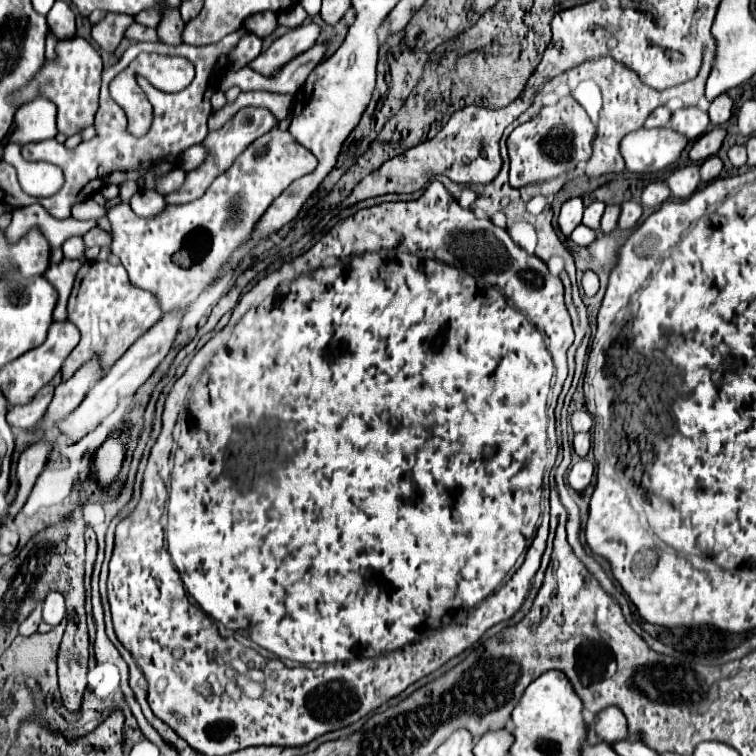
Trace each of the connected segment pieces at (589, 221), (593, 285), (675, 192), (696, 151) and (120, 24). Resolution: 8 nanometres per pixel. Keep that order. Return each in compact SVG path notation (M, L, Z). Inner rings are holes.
M592 201L592 205L588 205L586 209L584 209L584 219L582 219L582 223L586 225L586 227L590 227L590 229L598 229L600 227L600 217L602 217L602 213L604 213L604 203L600 203L600 201Z
M586 271L582 275L582 289L584 289L584 293L588 297L596 295L596 291L598 291L598 275L594 271Z
M692 163L688 167L676 169L670 177L668 177L668 187L672 191L672 197L676 199L688 199L690 195L696 193L696 189L700 187L700 173L698 173L698 165Z
M714 127L712 131L708 131L708 133L704 133L702 137L698 137L696 141L694 141L694 145L692 145L692 149L690 149L690 159L692 161L704 161L704 159L708 159L708 157L712 157L712 155L716 155L718 153L718 149L720 149L720 145L722 145L722 139L724 139L724 135L726 135L726 131L724 129L720 129L720 127Z
M108 13L102 23L98 23L96 27L92 27L92 39L102 49L114 51L118 47L118 43L124 39L126 27L130 27L130 23L134 23L134 19L128 17L128 15Z

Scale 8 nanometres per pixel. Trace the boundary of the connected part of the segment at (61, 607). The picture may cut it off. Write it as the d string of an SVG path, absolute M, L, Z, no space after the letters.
M50 593L44 601L44 621L50 625L58 625L66 617L66 601L60 593Z

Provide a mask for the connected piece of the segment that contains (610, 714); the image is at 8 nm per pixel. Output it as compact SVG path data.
M614 705L604 707L604 709L598 711L598 715L596 715L594 731L596 731L596 735L598 735L600 741L614 743L614 741L624 739L624 737L628 735L624 713L622 713L618 707L614 707Z

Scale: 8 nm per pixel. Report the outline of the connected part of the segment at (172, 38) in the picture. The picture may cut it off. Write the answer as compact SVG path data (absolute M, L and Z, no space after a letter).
M160 9L160 23L158 23L158 35L168 45L180 43L180 33L184 29L184 21L178 15L178 9Z

